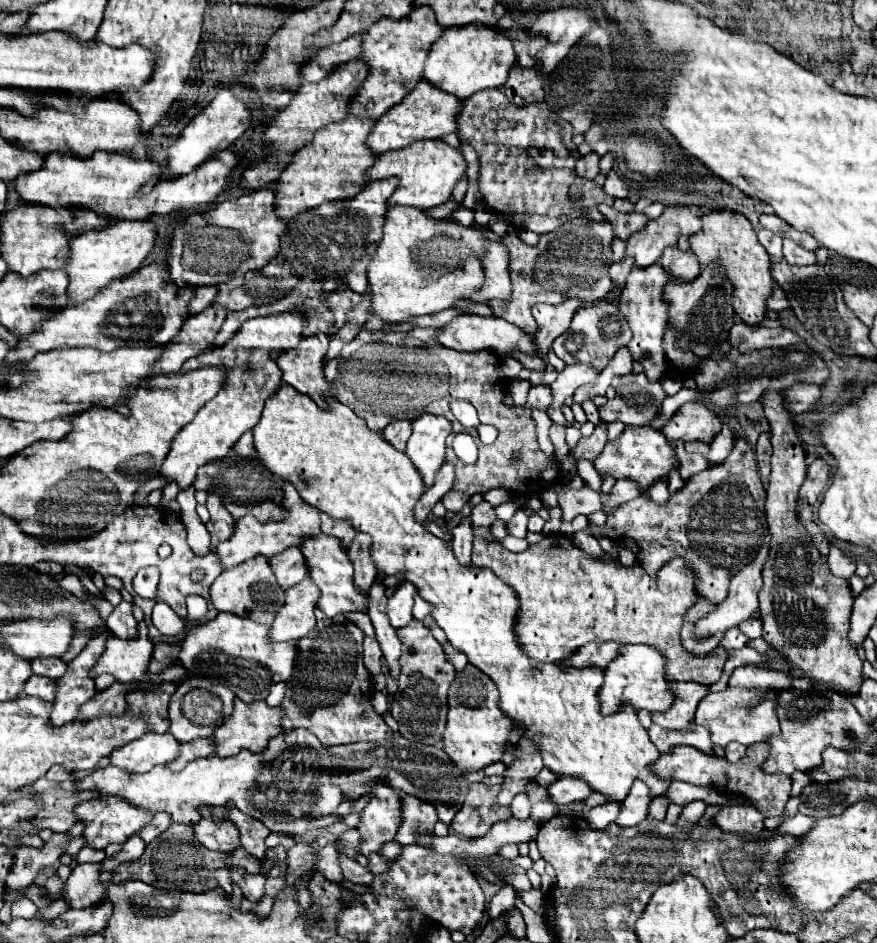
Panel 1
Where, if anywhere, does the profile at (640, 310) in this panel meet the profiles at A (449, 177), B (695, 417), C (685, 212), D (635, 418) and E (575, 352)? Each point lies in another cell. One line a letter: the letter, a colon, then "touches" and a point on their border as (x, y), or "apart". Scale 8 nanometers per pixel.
A: apart
B: apart
C: touches (646, 265)
D: touches (650, 377)
E: touches (627, 322)

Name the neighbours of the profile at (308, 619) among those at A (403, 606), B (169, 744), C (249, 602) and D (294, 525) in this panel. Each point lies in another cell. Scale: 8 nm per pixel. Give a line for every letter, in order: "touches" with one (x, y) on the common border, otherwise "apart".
A: apart
B: apart
C: touches (279, 608)
D: apart

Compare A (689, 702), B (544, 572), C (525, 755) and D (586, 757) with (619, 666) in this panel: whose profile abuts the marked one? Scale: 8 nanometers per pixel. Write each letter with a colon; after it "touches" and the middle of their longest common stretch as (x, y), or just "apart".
A: touches (673, 702)
B: touches (648, 645)
C: apart
D: touches (618, 705)

